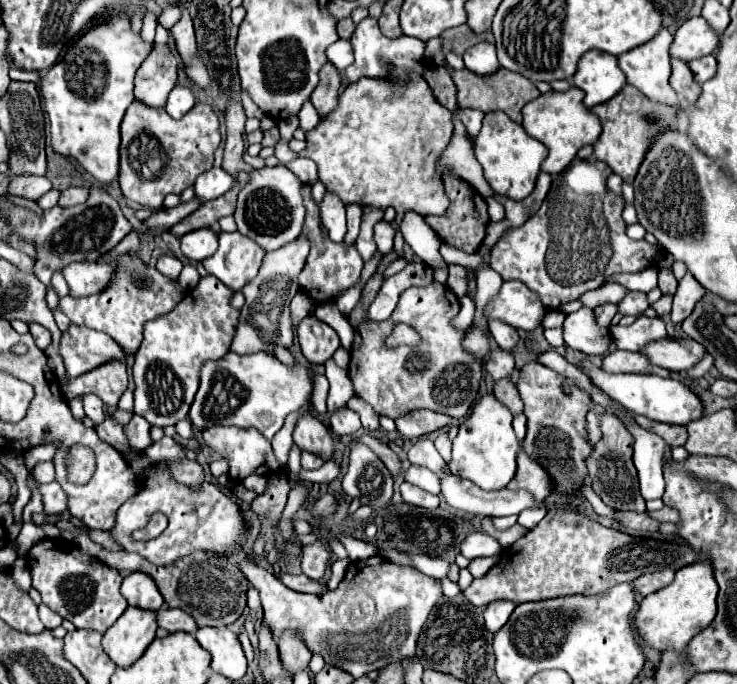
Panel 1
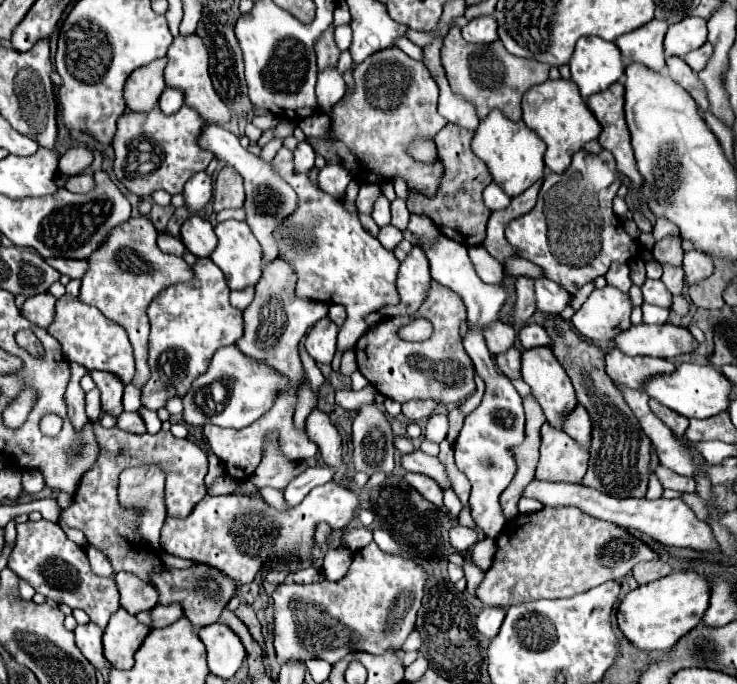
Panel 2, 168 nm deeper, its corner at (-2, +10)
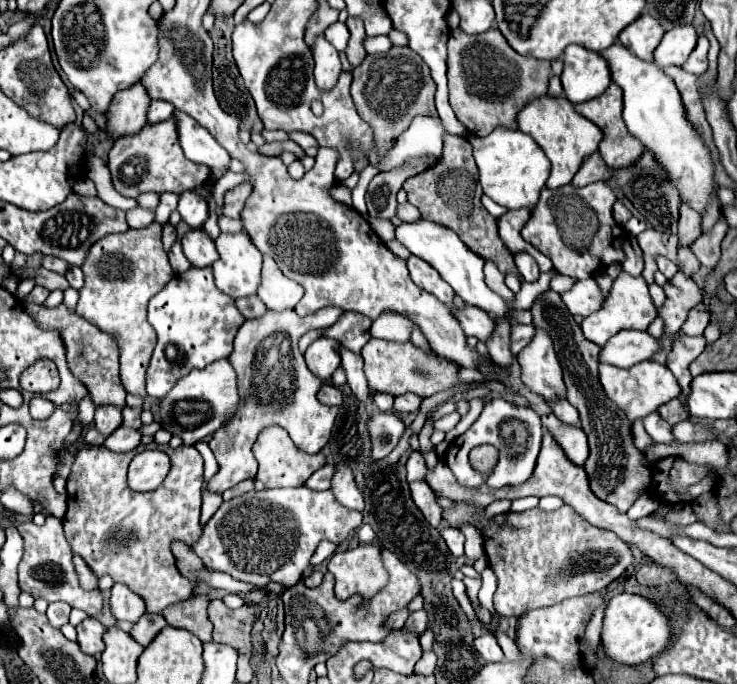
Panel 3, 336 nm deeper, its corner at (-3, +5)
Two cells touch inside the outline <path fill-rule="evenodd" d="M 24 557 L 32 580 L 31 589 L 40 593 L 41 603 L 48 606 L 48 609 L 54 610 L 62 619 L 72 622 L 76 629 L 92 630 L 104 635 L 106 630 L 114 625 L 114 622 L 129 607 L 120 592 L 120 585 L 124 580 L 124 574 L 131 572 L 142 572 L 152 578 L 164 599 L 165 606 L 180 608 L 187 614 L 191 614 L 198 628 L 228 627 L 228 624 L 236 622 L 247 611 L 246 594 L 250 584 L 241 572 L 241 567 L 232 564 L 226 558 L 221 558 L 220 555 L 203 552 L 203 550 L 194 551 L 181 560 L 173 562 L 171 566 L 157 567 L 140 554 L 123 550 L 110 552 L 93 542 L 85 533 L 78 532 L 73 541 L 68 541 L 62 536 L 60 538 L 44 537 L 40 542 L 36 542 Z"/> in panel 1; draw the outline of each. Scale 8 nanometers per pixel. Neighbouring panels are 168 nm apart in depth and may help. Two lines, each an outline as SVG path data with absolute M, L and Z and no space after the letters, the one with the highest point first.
M78 532L73 542L82 552L102 559L104 563L111 568L123 572L142 572L157 586L157 589L164 599L165 606L170 608L180 608L191 614L192 619L196 621L198 628L228 627L228 624L236 622L246 614L247 611L247 591L249 588L248 579L241 572L241 567L232 564L226 558L220 555L203 552L203 550L194 551L171 566L155 566L140 554L121 551L108 551L102 546L93 542L85 533Z
M64 537L36 542L24 556L31 576L31 589L40 593L41 603L54 610L76 629L96 631L104 635L124 614L129 604L120 592L124 574L111 568L102 559L82 552L73 541Z

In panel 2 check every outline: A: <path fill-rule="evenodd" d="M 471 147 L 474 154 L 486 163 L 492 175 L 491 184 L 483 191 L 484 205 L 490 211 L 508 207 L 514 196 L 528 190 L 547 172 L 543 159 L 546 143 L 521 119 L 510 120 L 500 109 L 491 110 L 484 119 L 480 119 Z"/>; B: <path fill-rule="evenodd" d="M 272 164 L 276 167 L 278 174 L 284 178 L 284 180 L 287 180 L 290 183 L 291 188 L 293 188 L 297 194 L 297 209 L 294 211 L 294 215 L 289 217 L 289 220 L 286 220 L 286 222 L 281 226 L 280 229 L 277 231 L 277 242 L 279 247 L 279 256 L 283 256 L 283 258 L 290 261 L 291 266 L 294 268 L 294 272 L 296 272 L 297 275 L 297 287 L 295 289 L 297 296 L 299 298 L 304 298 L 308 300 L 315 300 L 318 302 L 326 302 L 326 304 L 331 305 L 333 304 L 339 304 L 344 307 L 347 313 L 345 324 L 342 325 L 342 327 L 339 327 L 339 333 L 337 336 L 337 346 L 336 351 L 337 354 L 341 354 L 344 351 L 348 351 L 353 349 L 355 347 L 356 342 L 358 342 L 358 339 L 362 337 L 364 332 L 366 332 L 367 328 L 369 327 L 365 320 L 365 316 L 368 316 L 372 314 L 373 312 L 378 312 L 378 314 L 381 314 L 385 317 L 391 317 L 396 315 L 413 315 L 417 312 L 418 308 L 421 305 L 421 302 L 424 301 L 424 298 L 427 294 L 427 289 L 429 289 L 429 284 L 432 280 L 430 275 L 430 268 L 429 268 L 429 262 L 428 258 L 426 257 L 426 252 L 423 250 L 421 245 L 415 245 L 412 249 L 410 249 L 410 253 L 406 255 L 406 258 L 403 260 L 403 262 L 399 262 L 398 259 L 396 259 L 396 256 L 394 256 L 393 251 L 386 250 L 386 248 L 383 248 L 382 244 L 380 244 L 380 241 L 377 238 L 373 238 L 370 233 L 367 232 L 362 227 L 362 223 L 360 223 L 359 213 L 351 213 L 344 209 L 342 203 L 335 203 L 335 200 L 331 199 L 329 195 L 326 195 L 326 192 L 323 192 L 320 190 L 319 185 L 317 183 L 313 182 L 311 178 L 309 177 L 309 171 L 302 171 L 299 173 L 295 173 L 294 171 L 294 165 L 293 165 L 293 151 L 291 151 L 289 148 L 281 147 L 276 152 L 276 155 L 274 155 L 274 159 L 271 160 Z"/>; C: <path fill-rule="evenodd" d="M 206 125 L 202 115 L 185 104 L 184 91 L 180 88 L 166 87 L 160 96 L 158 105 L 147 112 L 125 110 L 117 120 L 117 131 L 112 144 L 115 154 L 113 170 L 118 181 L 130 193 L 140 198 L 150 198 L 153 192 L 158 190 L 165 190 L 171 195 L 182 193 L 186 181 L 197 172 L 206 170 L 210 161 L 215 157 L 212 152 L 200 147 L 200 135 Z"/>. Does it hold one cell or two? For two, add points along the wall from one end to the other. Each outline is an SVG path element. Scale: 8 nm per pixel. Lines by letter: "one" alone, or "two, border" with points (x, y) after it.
A: two, border (492, 181), (502, 189), (511, 198)
B: two, border (401, 263), (394, 280), (398, 300), (394, 303), (383, 305), (376, 310)
C: two, border (184, 102), (175, 112), (168, 114), (158, 104)

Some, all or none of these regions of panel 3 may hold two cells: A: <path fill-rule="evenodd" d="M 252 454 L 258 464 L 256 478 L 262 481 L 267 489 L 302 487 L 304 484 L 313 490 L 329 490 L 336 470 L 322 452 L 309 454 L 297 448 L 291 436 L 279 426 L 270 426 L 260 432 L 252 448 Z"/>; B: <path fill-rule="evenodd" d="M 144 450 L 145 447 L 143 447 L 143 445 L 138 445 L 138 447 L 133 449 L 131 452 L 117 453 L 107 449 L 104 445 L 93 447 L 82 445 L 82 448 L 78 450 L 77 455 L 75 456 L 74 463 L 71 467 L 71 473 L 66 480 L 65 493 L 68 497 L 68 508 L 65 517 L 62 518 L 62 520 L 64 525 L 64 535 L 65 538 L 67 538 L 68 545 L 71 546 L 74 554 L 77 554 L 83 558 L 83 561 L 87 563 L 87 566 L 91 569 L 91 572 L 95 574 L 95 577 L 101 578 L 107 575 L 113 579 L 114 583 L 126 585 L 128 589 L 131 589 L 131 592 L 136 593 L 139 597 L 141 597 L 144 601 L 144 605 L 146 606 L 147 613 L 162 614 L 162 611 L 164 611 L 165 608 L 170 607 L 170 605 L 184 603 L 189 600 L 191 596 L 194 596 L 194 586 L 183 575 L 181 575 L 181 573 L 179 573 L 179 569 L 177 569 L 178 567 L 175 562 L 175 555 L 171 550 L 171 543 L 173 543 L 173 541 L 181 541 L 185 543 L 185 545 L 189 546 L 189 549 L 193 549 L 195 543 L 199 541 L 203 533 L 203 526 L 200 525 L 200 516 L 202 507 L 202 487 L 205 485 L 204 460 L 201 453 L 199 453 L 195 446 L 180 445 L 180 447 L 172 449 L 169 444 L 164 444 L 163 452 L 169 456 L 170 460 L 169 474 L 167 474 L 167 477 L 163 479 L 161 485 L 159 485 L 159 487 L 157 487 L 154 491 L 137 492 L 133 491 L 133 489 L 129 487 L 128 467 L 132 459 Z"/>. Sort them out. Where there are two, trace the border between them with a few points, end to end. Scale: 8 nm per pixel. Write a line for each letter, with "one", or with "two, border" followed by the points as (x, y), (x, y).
A: two, border (329, 462), (320, 466), (303, 483)
B: one

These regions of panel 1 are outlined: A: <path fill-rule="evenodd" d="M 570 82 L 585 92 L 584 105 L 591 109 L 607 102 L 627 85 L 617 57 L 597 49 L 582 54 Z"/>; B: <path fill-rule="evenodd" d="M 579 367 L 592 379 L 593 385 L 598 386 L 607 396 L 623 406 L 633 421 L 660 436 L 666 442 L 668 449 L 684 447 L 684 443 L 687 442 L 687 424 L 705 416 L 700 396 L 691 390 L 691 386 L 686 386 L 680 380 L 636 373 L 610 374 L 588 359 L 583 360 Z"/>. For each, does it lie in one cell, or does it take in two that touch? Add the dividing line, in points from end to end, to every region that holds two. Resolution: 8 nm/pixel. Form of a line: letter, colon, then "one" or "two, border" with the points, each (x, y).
A: one
B: two, border (631, 416), (633, 414), (642, 414), (656, 421), (685, 426)

